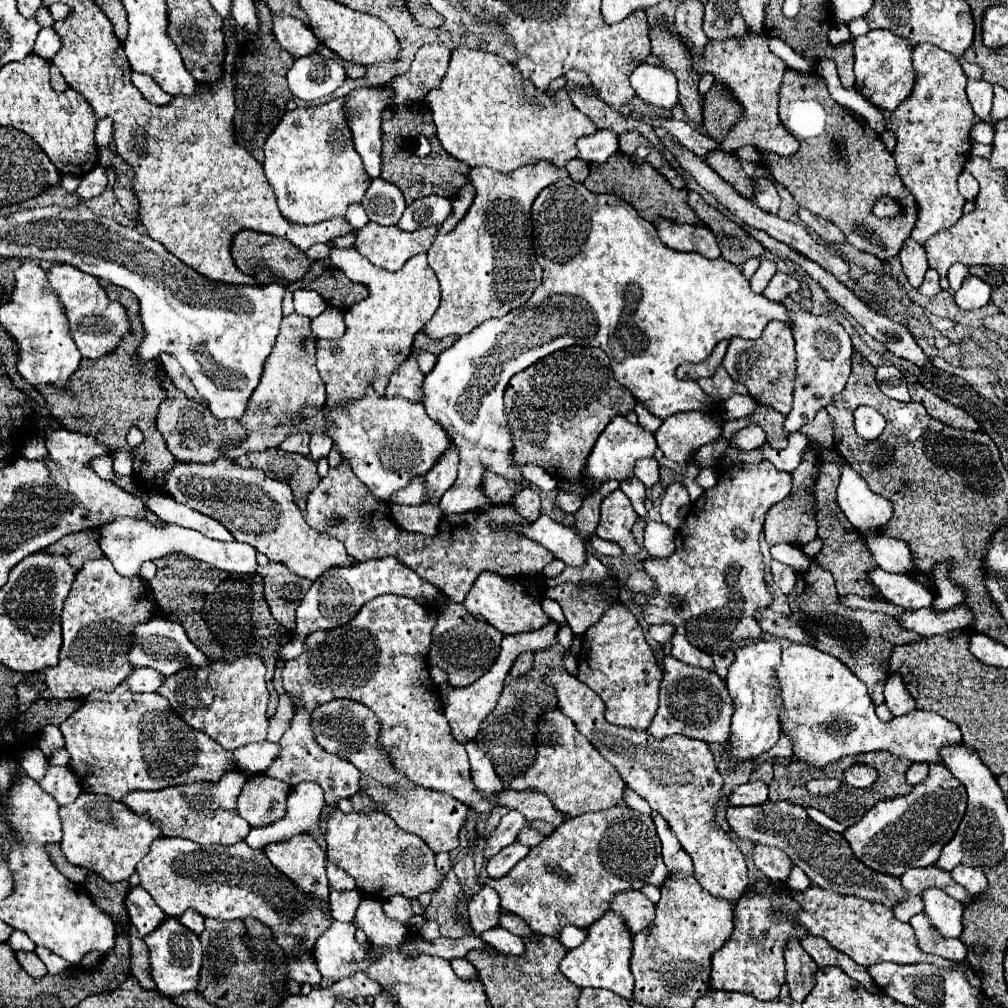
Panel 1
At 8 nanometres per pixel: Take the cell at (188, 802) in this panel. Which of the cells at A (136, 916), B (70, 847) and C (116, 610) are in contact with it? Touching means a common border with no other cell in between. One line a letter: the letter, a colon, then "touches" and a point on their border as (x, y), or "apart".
A: apart
B: touches (142, 814)
C: apart

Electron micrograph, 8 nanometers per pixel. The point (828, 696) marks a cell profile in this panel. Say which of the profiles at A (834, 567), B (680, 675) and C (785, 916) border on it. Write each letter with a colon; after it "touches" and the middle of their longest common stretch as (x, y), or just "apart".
A: apart
B: apart
C: apart

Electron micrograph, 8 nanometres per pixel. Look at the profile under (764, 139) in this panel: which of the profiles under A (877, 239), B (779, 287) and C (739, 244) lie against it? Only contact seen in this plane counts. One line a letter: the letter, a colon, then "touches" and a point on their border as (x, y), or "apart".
A: touches (782, 125)
B: apart
C: apart

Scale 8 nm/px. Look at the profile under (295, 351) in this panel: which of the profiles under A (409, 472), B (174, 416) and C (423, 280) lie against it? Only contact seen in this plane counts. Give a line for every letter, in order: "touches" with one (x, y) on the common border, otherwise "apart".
A: touches (290, 418)
B: touches (242, 425)
C: touches (319, 373)

